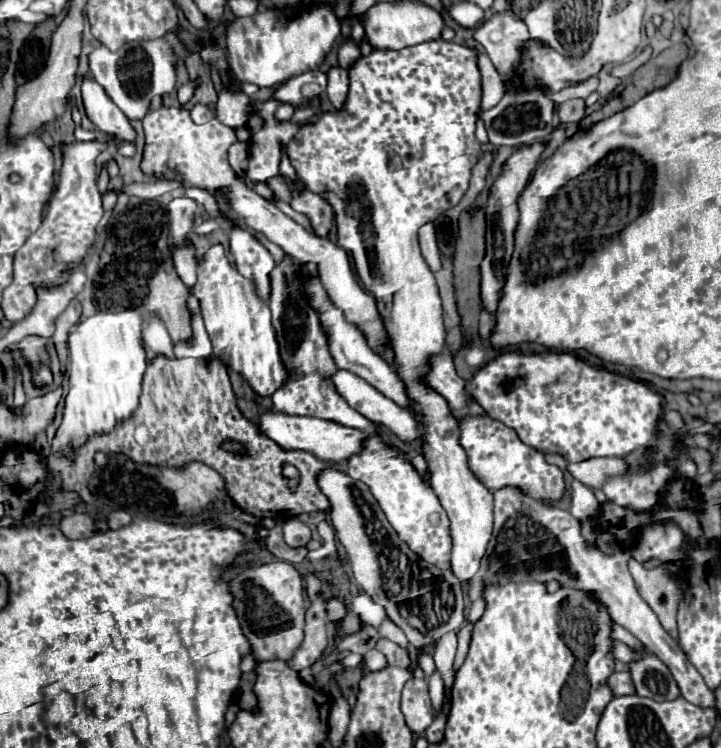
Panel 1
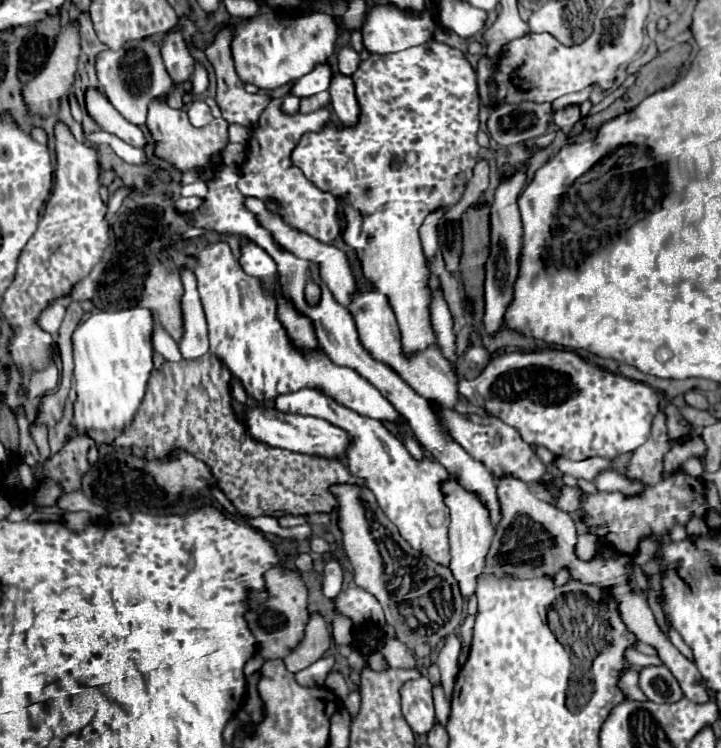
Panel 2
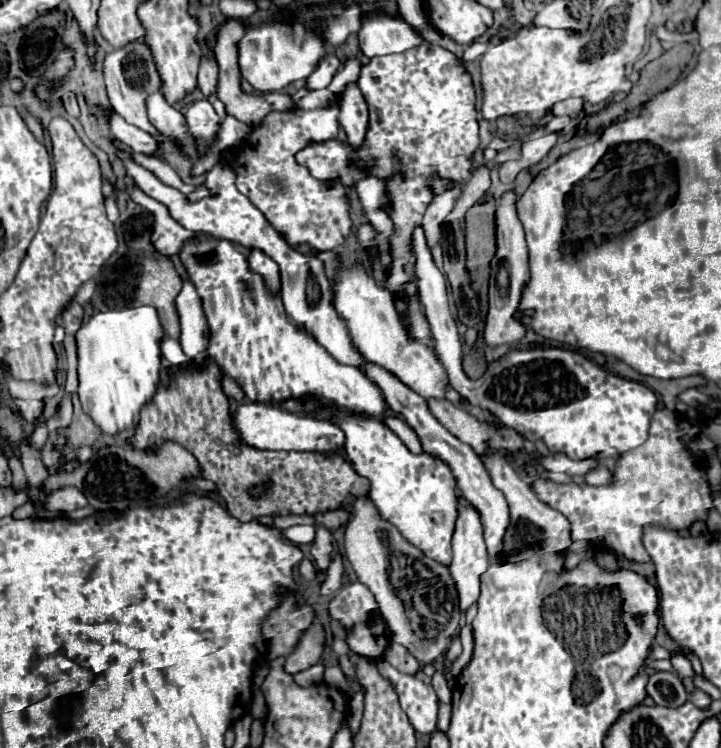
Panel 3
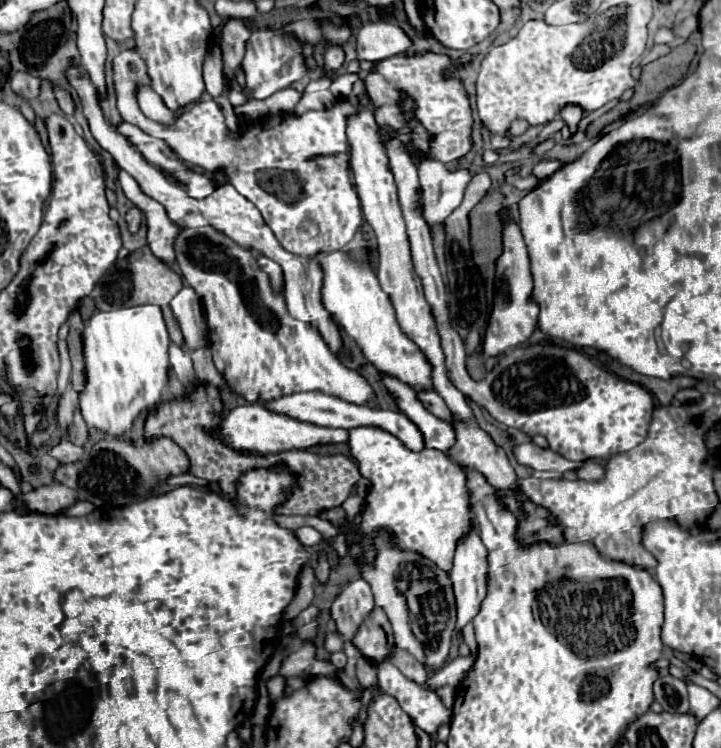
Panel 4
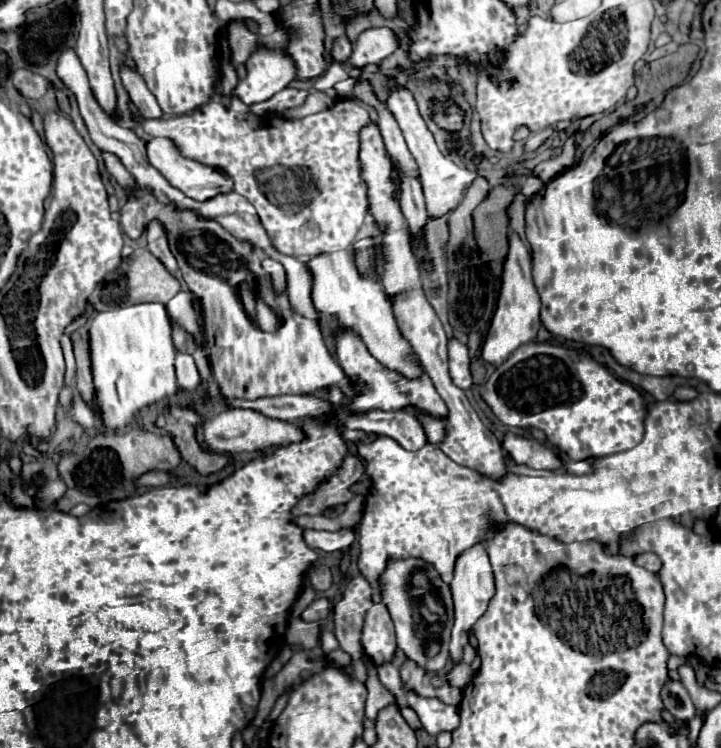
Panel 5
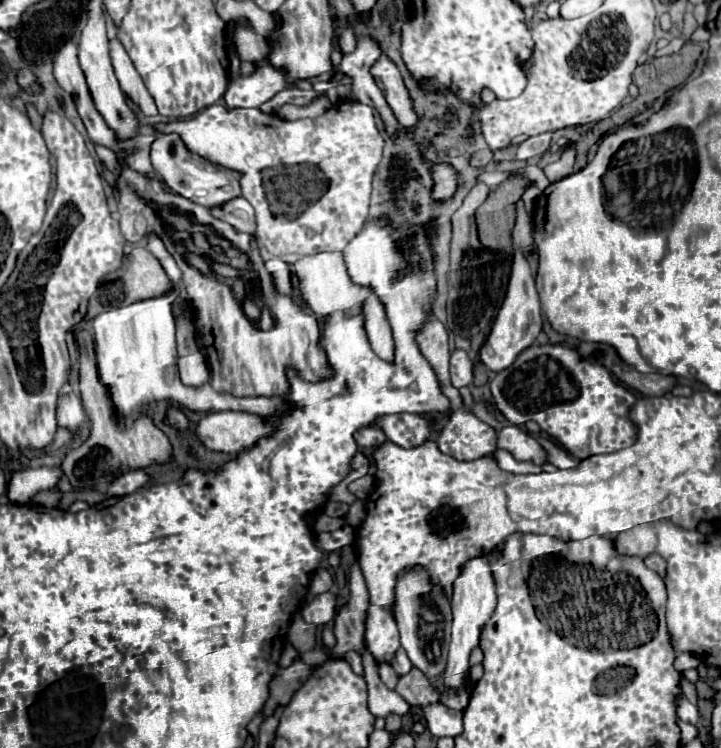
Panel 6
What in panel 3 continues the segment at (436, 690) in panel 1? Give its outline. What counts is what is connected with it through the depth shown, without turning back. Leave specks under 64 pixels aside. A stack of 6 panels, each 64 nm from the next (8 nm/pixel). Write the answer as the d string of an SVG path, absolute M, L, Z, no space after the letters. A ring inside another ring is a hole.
M440 702L440 712L438 712L438 730L446 732L450 726L450 704Z

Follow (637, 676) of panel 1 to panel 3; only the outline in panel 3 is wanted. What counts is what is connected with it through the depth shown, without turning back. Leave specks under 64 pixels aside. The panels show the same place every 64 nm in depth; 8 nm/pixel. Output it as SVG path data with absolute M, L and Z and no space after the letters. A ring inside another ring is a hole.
M654 672L648 680L646 690L648 690L648 696L658 706L666 706L666 708L680 708L688 700L684 682L672 672Z

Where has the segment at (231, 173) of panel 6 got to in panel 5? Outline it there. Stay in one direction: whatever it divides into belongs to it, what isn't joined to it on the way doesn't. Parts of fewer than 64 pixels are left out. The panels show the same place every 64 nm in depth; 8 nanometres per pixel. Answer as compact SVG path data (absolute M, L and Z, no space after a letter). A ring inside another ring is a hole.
M150 138L148 144L146 144L146 150L148 150L148 160L150 164L174 186L178 188L180 192L184 192L188 198L196 200L196 202L204 202L204 200L210 200L214 198L216 194L228 194L234 190L234 184L232 184L232 178L220 170L220 168L212 168L212 166L206 166L206 164L200 164L192 158L184 158L180 156L180 150L176 148L176 144L168 138Z

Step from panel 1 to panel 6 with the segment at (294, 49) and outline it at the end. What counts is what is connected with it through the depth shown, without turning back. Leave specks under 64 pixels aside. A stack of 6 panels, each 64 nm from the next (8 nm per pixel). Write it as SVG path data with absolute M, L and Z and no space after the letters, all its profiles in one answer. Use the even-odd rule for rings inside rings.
M262 60L254 74L232 78L224 100L228 108L258 108L286 86L284 72L272 68L268 60Z

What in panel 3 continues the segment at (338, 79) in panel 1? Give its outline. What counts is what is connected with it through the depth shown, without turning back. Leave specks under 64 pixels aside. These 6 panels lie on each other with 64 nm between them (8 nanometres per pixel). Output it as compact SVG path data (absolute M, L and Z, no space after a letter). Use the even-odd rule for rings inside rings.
M348 84L346 90L338 96L340 104L340 124L346 132L348 144L354 150L360 150L366 144L366 132L370 124L368 104L356 84Z

